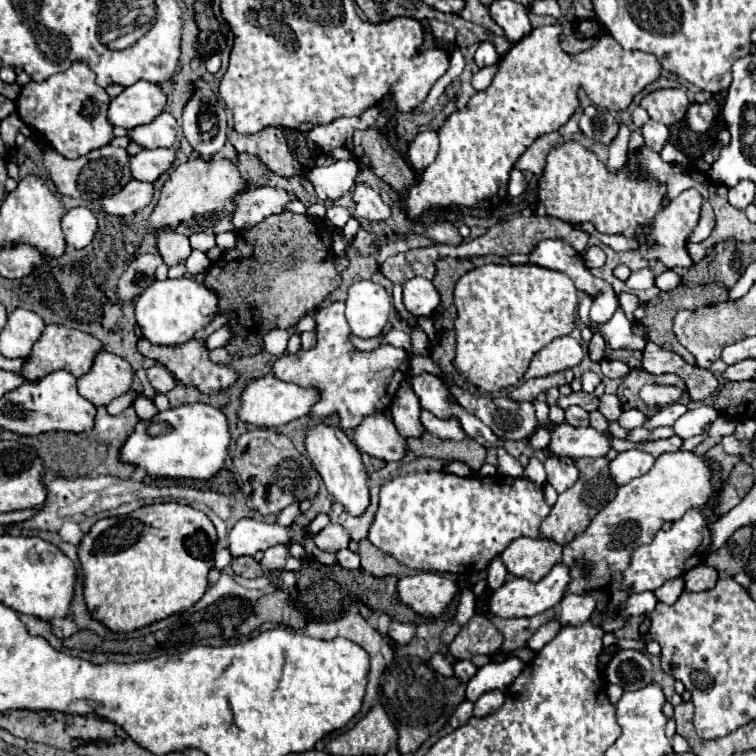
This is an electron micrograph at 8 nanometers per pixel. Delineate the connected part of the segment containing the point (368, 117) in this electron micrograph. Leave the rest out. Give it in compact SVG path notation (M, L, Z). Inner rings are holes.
M368 108L358 116L342 116L332 120L330 124L316 126L308 132L308 138L328 156L336 160L354 158L352 152L352 136L356 130L366 130L374 126L378 118L378 108Z

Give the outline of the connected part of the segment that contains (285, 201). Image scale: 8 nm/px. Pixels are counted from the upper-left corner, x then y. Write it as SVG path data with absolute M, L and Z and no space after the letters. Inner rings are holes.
M262 186L250 192L244 192L236 198L234 210L234 226L236 230L246 230L262 222L272 214L280 214L286 210L290 202L296 202L296 194L288 194L280 188Z

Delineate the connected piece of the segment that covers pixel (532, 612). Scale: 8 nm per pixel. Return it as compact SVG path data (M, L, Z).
M558 562L542 580L530 582L528 578L514 578L512 582L504 582L498 590L494 590L490 598L490 612L502 618L520 618L520 616L536 616L540 612L546 612L560 604L560 600L568 594L570 584L570 566L564 562Z

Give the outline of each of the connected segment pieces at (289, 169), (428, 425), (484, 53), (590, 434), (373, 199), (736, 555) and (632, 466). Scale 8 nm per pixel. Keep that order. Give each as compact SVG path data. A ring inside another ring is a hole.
M264 128L256 134L232 132L230 142L238 154L246 152L246 154L258 156L270 172L282 178L292 178L302 174L302 166L292 156L282 128Z
M426 410L420 412L420 422L424 422L424 428L426 428L430 434L438 436L438 438L462 440L462 438L466 436L464 430L460 428L460 424L458 424L456 420L440 420L440 418L436 418L434 414L430 414L430 412L426 412Z
M480 42L478 50L476 50L476 56L474 56L478 68L484 68L484 66L490 66L498 60L498 54L496 54L496 48L492 42Z
M560 424L556 430L552 430L552 440L548 448L558 456L570 456L570 458L600 458L606 456L606 452L612 448L614 434L602 434L588 428L574 428L570 424Z
M360 184L352 196L356 202L356 216L364 216L374 222L382 222L390 216L390 206L386 206L378 192L374 192L370 186Z
M750 526L736 530L720 550L714 550L706 556L704 564L714 568L718 572L718 578L730 578L740 574L750 556L750 538L752 538Z
M626 450L626 452L620 452L618 458L614 458L610 462L610 474L616 480L616 484L622 486L622 484L628 484L630 480L646 474L654 466L654 462L656 462L656 458L648 452Z

